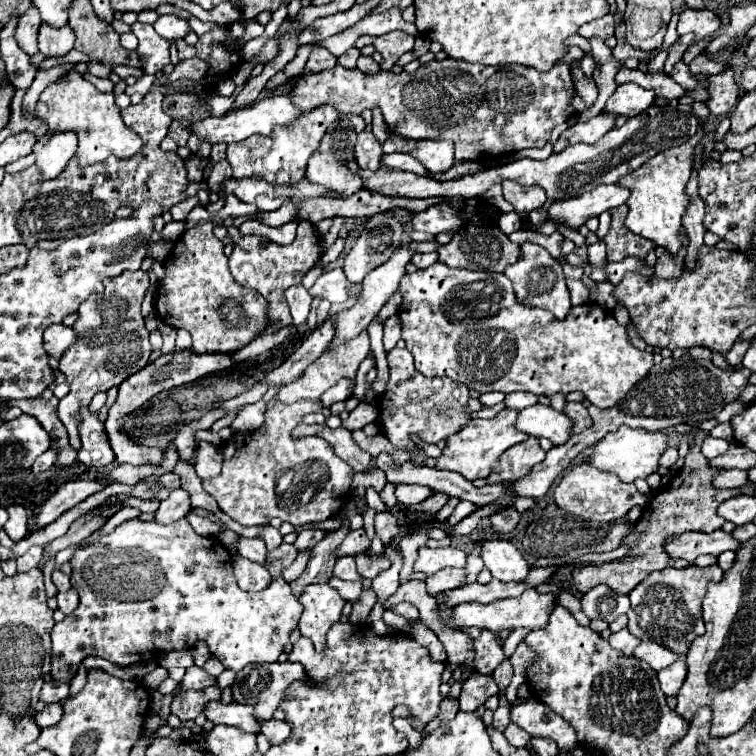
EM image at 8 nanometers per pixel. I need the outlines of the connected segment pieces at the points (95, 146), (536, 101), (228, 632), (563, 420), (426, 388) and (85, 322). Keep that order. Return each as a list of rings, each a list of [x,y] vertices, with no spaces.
[[[71,70],[61,82],[53,82],[43,90],[43,94],[35,104],[33,116],[47,120],[49,132],[65,132],[65,130],[77,132],[79,136],[77,158],[79,164],[85,166],[103,162],[111,154],[117,158],[131,158],[141,148],[139,136],[135,136],[135,132],[131,132],[131,128],[127,128],[121,120],[119,106],[115,104],[115,96],[111,92],[109,94],[99,92],[89,80],[85,80],[75,70]]]
[[[433,60],[423,64],[415,74],[393,74],[393,72],[377,72],[365,74],[359,68],[347,70],[343,66],[335,66],[331,70],[323,70],[319,74],[303,74],[295,78],[291,84],[289,98],[301,110],[313,110],[321,104],[335,104],[341,114],[361,114],[365,108],[381,108],[385,124],[393,134],[411,140],[451,140],[457,148],[457,160],[479,160],[479,158],[495,158],[503,154],[513,154],[523,148],[543,148],[551,136],[551,130],[557,124],[567,122],[575,108],[571,100],[575,96],[571,72],[567,64],[555,66],[549,72],[539,72],[535,68],[509,64],[509,66],[479,66],[467,64],[463,60]]]
[[[139,518],[127,520],[121,526],[117,526],[111,534],[101,536],[95,542],[87,542],[87,544],[81,544],[79,548],[75,548],[75,556],[69,560],[69,564],[71,564],[71,584],[79,592],[79,606],[77,606],[77,610],[73,614],[65,616],[63,622],[55,624],[55,628],[51,632],[51,640],[53,640],[51,676],[53,676],[53,680],[61,680],[61,682],[71,682],[71,678],[75,676],[79,664],[91,654],[99,656],[99,658],[105,658],[105,660],[109,660],[109,662],[113,662],[117,666],[131,666],[131,664],[141,664],[141,662],[155,662],[157,658],[161,658],[163,654],[173,652],[173,650],[191,650],[199,640],[203,640],[209,646],[211,656],[215,656],[225,668],[229,668],[233,672],[239,672],[243,666],[247,666],[251,662],[257,662],[257,664],[277,662],[279,654],[283,652],[285,644],[289,642],[291,632],[297,628],[299,616],[303,612],[301,602],[291,594],[291,588],[283,578],[275,578],[269,584],[269,588],[265,588],[263,592],[243,592],[235,582],[231,554],[227,552],[227,548],[217,538],[199,536],[185,518],[177,520],[173,524],[157,524],[155,520],[153,522],[143,522]]]
[[[535,404],[531,408],[519,410],[515,428],[535,438],[551,438],[553,444],[565,444],[571,434],[571,420],[551,406]]]
[[[393,348],[387,354],[391,378],[387,384],[385,394],[377,400],[379,406],[379,424],[383,426],[387,438],[397,448],[409,448],[413,452],[411,462],[417,466],[421,464],[421,458],[425,456],[423,450],[419,450],[411,442],[411,434],[417,434],[425,442],[437,444],[443,438],[449,438],[455,434],[463,424],[467,424],[471,418],[467,410],[469,400],[469,388],[465,384],[459,384],[449,378],[425,378],[419,374],[413,366],[413,356],[407,348]]]
[[[143,270],[123,272],[117,278],[103,280],[103,298],[101,304],[95,304],[95,296],[89,296],[77,310],[77,322],[73,330],[77,334],[77,342],[73,342],[67,352],[59,358],[57,370],[65,374],[69,384],[69,394],[59,402],[59,420],[69,434],[69,444],[75,452],[81,448],[79,440],[79,410],[91,402],[97,392],[107,392],[113,386],[119,386],[125,378],[139,372],[151,354],[149,332],[143,326],[141,302],[145,290],[149,288],[149,276]]]

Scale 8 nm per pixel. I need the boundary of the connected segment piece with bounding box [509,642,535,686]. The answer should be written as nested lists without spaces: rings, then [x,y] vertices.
[[[519,642],[517,650],[513,652],[513,656],[509,660],[511,660],[513,668],[515,668],[515,680],[513,680],[513,684],[521,686],[523,680],[525,680],[525,672],[529,668],[529,664],[535,660],[535,652],[531,648],[527,648],[525,642]]]

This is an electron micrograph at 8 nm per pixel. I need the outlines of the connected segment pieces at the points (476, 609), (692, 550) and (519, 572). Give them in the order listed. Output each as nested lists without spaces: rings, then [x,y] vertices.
[[[525,590],[519,598],[503,598],[503,600],[495,600],[489,604],[479,604],[479,602],[467,602],[467,604],[459,604],[453,610],[453,628],[481,628],[481,630],[491,630],[495,634],[499,634],[501,630],[515,630],[515,628],[527,628],[527,630],[535,630],[535,628],[543,628],[549,622],[549,614],[553,610],[555,604],[555,594],[539,594],[537,590]]]
[[[715,530],[711,534],[705,532],[685,532],[681,536],[669,536],[663,542],[663,550],[669,558],[683,558],[687,562],[693,562],[701,554],[719,556],[725,550],[737,550],[739,542],[731,538],[731,534],[725,534],[723,530]]]
[[[481,540],[481,558],[491,576],[501,582],[519,582],[529,572],[521,552],[507,540]]]

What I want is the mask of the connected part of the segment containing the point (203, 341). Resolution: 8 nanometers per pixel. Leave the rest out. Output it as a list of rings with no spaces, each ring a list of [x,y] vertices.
[[[211,222],[183,232],[165,260],[165,278],[159,282],[155,300],[159,318],[173,328],[189,330],[195,352],[241,350],[267,326],[267,300],[233,280],[223,248],[223,242],[213,234]]]

